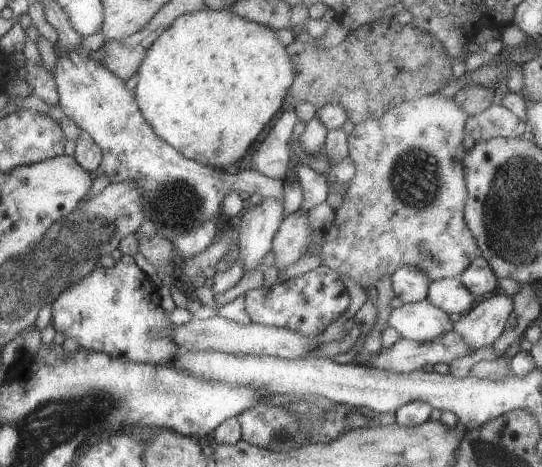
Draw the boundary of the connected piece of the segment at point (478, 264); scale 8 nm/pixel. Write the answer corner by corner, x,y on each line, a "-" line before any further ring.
477,255
459,275
462,283
469,287
480,299
497,290
498,278
484,256

